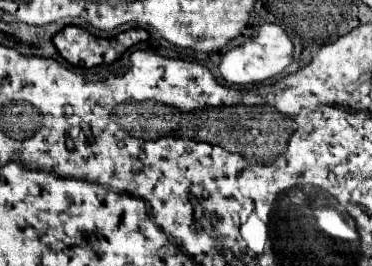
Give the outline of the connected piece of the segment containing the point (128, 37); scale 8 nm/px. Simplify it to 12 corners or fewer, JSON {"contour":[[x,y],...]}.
{"contour":[[65,27],[53,43],[73,65],[117,61],[129,47],[147,41],[145,29],[95,37]]}

